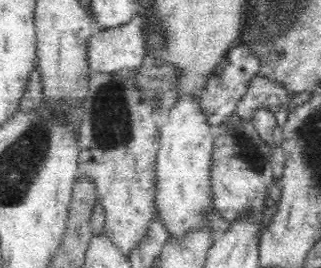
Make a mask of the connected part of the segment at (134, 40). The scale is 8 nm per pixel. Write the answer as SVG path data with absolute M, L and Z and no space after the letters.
M136 16L123 28L96 31L88 49L89 66L97 74L135 71L143 62L140 21Z

